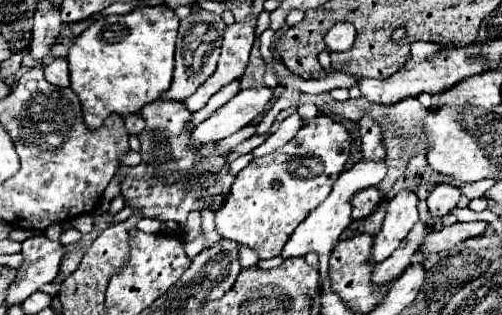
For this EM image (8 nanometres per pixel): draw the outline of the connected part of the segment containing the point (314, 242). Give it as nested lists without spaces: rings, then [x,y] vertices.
[[[358,161],[352,169],[348,169],[348,171],[344,171],[338,179],[336,179],[336,183],[334,183],[334,187],[332,187],[332,191],[330,191],[330,195],[324,199],[324,203],[320,203],[300,225],[298,225],[298,229],[294,231],[294,235],[288,239],[288,243],[284,245],[284,249],[282,249],[282,257],[284,259],[288,259],[288,257],[304,257],[306,253],[316,253],[319,257],[319,275],[321,279],[326,278],[329,275],[329,259],[330,253],[332,253],[332,249],[336,247],[336,243],[340,241],[340,233],[350,225],[350,211],[352,211],[352,207],[350,207],[350,197],[354,195],[354,191],[362,191],[362,189],[366,189],[366,187],[374,187],[374,185],[378,185],[382,179],[384,179],[384,175],[386,175],[386,163],[384,161]]]

